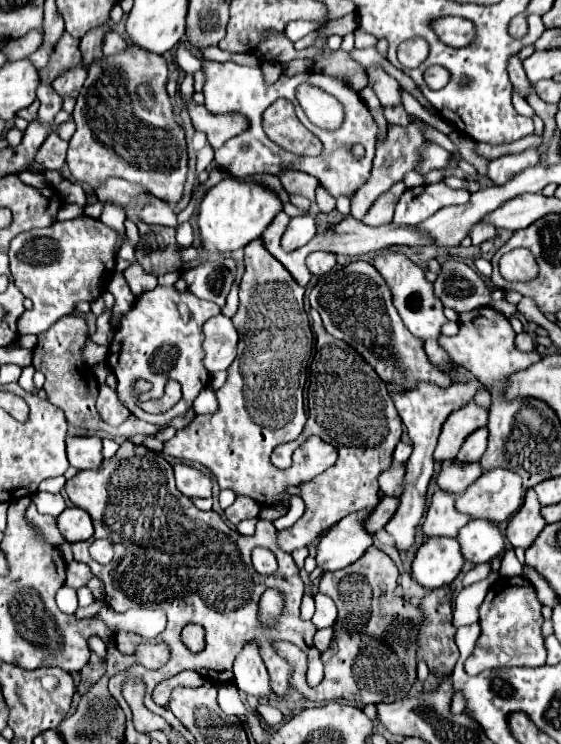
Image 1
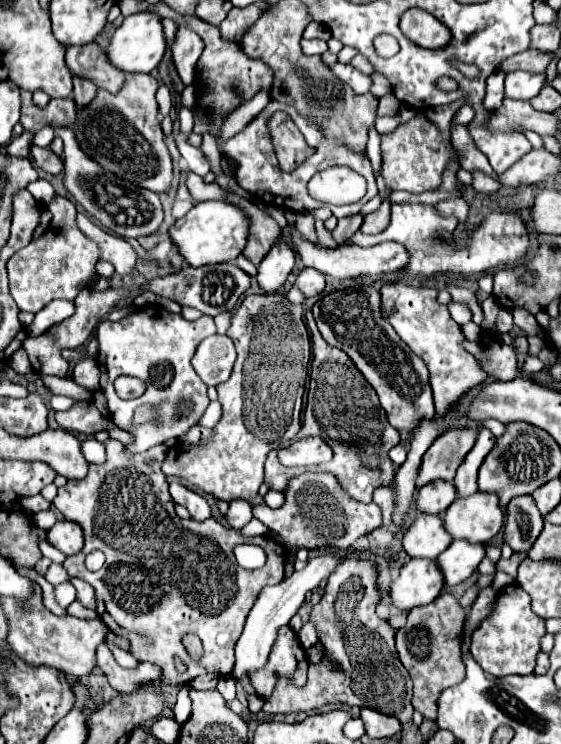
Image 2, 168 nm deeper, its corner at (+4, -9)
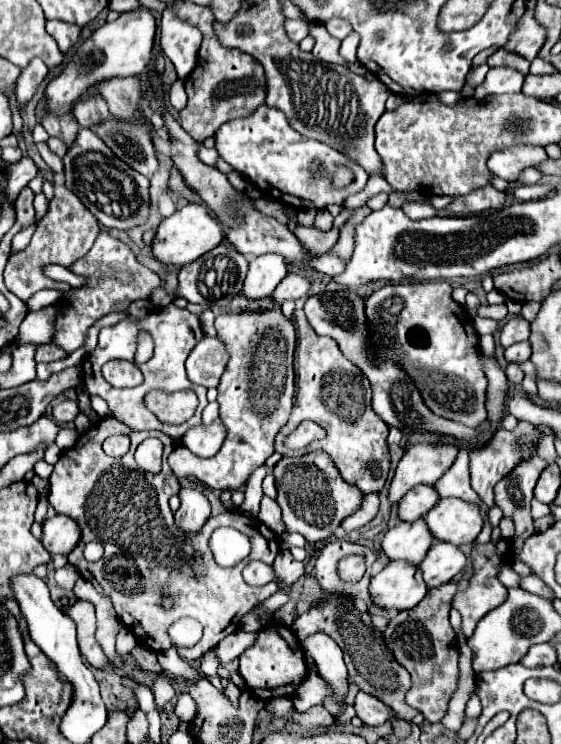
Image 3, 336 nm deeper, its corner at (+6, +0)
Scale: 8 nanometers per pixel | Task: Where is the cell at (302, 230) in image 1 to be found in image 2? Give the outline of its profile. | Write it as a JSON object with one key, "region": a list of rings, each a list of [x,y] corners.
{"region":[[[276,244],[258,266],[256,280],[264,292],[276,292],[284,286],[296,264],[296,250],[288,244]]]}

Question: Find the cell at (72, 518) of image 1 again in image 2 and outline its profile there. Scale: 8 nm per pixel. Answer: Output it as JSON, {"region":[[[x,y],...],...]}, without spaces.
{"region":[[[60,520],[48,530],[48,542],[60,552],[64,552],[66,556],[72,556],[78,554],[78,550],[82,550],[84,534],[76,522]]]}

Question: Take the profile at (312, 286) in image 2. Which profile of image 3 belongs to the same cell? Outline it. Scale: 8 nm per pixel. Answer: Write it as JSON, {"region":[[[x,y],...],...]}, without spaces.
{"region":[[[290,271],[290,273],[278,283],[278,287],[274,289],[272,299],[274,299],[276,305],[282,305],[282,303],[288,301],[288,299],[296,301],[296,299],[304,297],[304,295],[308,293],[308,289],[310,289],[310,281],[308,281],[304,275],[298,275],[298,273]]]}

